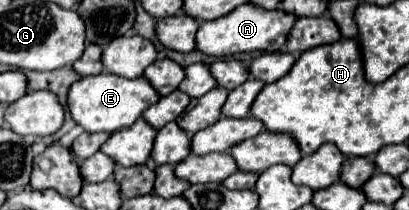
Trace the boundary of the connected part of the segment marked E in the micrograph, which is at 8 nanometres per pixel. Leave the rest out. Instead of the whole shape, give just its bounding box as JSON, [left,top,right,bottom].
[67,72,159,132]

